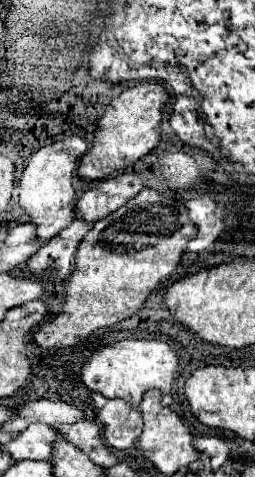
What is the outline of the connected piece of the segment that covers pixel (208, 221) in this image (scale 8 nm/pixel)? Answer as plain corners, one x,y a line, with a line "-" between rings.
207,195
185,201
185,205
189,209
191,221
195,221
197,225
197,235
188,243
187,251
199,254
221,237
221,233
225,231
225,223
215,215
217,205

